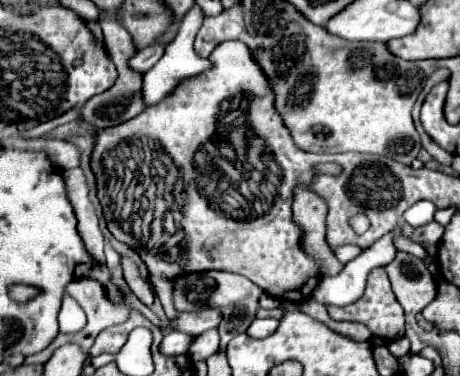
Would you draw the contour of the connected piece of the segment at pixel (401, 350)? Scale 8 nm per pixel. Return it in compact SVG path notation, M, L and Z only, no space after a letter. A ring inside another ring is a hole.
M401 337L401 339L397 339L397 341L391 341L387 347L389 347L389 351L391 351L397 359L403 357L403 355L409 355L409 353L411 353L409 339L407 339L407 337Z

